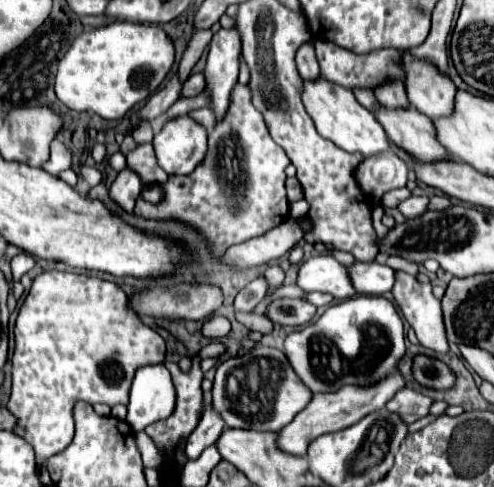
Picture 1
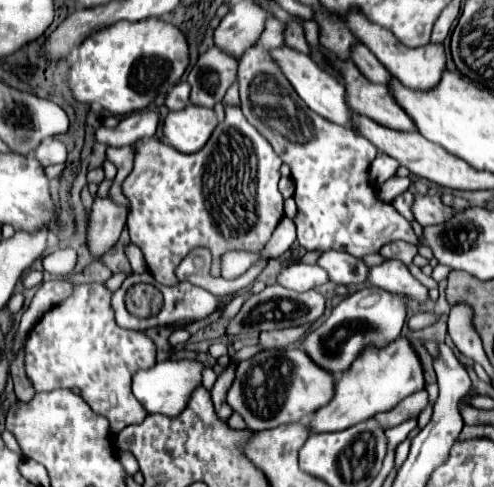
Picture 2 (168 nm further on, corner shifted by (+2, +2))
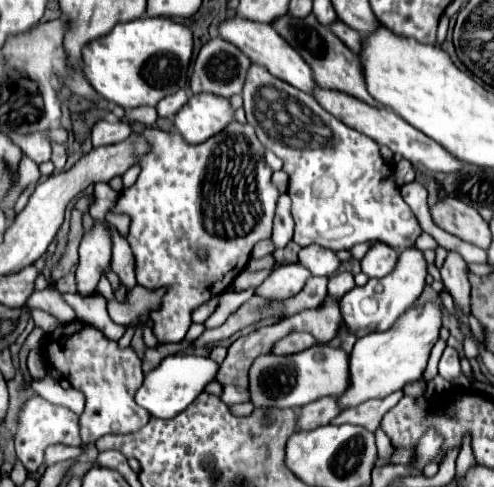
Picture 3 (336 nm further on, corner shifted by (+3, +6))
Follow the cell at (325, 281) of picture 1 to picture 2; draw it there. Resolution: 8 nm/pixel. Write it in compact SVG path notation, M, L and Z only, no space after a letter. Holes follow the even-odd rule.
M301 262L289 266L277 278L279 286L295 290L295 292L307 292L325 282L329 282L329 278L323 268L319 268L317 264L301 264Z

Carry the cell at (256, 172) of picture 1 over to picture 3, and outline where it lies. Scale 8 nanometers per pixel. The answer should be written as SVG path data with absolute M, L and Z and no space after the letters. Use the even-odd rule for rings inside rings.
M232 120L222 132L198 146L186 144L178 132L144 128L140 134L148 142L146 156L138 158L142 172L134 186L120 194L114 212L126 212L132 218L128 242L136 260L138 284L146 288L166 288L162 308L150 316L154 322L152 332L160 344L177 343L192 324L190 312L212 296L222 294L246 268L256 242L270 238L280 192L272 182L272 168L264 162L264 146L250 124ZM200 246L208 250L208 260L204 262L196 258L196 248Z

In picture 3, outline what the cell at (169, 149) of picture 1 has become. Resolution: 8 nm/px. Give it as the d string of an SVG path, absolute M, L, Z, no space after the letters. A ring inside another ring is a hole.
M210 94L192 96L174 116L174 126L188 144L202 144L234 118L228 100Z

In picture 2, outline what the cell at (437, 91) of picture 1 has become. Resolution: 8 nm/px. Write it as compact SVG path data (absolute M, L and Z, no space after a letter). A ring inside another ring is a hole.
M353 8L351 12L347 12L343 16L343 20L351 28L351 32L355 34L355 38L359 42L363 42L385 64L385 68L395 78L399 78L405 86L415 88L415 90L429 90L435 84L439 84L441 72L445 68L445 48L443 48L443 44L427 44L423 48L407 48L407 46L403 46L393 36L393 32L389 32L387 28L377 26L371 20L367 20L367 16L363 16L363 12L359 12L359 8Z

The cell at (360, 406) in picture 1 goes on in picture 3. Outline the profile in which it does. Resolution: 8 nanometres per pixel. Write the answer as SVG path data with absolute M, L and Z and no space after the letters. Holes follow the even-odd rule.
M424 304L420 308L410 308L394 328L386 332L372 332L356 340L350 354L350 384L346 392L338 398L340 410L356 408L372 398L386 398L392 392L404 390L406 384L422 378L430 350L438 340L442 326L442 310L436 304Z

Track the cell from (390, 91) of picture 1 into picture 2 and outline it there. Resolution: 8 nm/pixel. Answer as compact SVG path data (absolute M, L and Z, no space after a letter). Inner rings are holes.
M355 44L355 48L351 48L351 60L357 64L357 68L365 74L367 80L375 84L387 84L391 80L387 68L373 56L371 50L367 50L365 44Z

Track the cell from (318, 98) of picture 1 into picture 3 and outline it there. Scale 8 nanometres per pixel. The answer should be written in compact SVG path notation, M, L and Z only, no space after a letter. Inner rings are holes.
M232 18L232 20L226 20L226 22L220 24L220 36L224 40L232 42L234 46L238 46L252 62L266 66L274 76L278 76L284 82L292 84L294 88L314 96L316 80L314 80L314 74L312 74L312 68L270 24L258 24L258 22L250 22L250 20L242 20L242 18Z

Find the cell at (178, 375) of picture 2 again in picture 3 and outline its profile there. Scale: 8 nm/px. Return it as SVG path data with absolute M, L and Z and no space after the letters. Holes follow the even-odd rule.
M192 354L166 356L154 370L150 370L144 376L142 386L136 392L136 402L156 418L174 418L200 396L206 384L214 380L216 370L218 364L206 356L192 356Z

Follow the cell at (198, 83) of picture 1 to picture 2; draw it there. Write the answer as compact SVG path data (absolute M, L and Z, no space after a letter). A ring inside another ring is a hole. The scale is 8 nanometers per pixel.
M179 82L165 98L165 106L169 110L183 110L189 104L189 84L187 82Z

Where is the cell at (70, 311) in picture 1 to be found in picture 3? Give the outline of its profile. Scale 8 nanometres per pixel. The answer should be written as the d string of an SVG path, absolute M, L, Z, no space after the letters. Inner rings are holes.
M72 320L70 324L58 324L50 334L44 336L42 358L46 366L60 372L62 378L66 378L85 396L85 409L79 420L83 443L94 444L104 434L136 432L150 420L150 412L134 402L134 392L138 386L142 386L144 372L142 360L132 346L120 348L118 342L106 338L96 326Z

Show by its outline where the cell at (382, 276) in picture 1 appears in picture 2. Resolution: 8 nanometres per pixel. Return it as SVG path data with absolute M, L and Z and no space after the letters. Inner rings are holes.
M327 250L319 256L317 260L319 266L327 272L329 280L335 284L343 286L353 286L353 284L363 284L367 282L367 272L369 268L355 256L339 250Z

